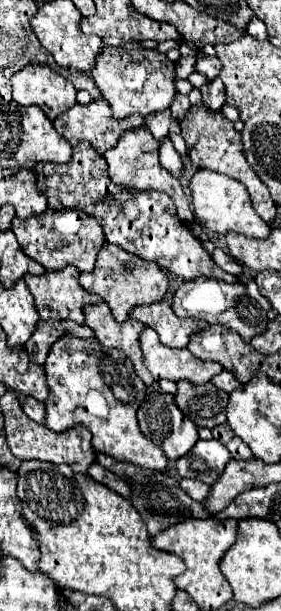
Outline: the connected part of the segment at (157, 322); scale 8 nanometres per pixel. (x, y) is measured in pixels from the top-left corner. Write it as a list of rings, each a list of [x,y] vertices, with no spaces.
[[[159,301],[153,305],[141,305],[131,311],[131,319],[141,321],[143,325],[157,331],[163,345],[173,349],[185,349],[193,333],[207,329],[209,323],[199,319],[181,319],[173,313],[169,301]]]

